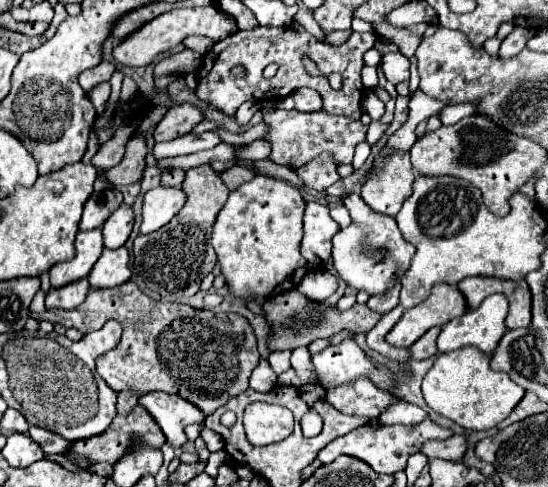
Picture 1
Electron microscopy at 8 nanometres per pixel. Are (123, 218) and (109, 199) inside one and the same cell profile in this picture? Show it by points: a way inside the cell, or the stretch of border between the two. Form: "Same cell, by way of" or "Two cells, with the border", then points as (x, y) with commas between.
Two cells, with the border (101, 228), (106, 219), (123, 204)

